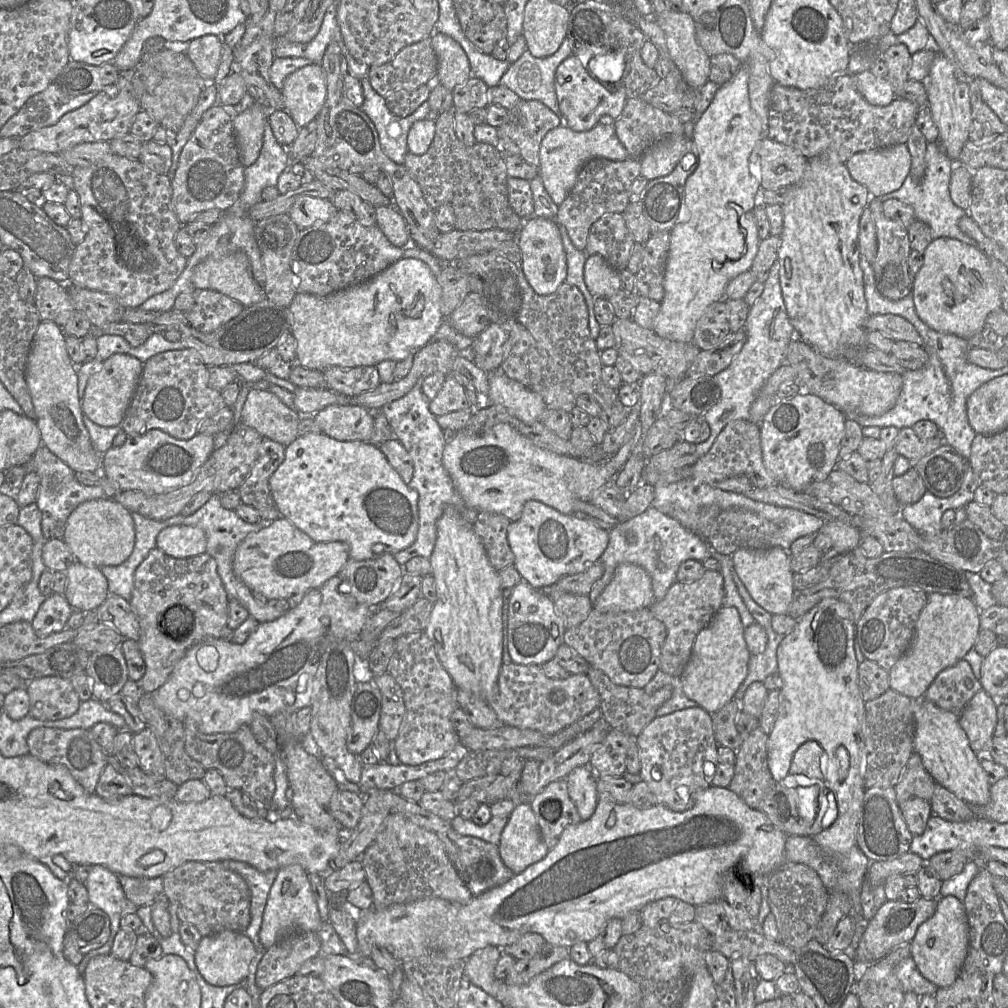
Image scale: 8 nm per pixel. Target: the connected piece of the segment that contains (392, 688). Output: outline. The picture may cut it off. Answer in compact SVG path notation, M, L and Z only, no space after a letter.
M424 631L404 634L395 642L395 651L390 660L388 671L372 677L382 696L379 729L392 742L401 764L417 766L447 756L460 743L459 735L451 721L452 713L459 707L458 688L442 666L432 641Z

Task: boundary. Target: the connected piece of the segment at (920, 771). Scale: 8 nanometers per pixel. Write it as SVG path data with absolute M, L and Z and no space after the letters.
M912 753L899 782L894 787L896 801L900 805L910 798L918 797L930 802L936 785L935 780L924 768L921 757Z

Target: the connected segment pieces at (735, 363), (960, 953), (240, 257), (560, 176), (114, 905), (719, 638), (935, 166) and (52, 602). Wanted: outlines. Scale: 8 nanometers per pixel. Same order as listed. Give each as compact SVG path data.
M777 260L770 269L762 294L749 308L744 329L746 342L743 348L726 369L714 376L720 389L720 398L702 416L702 420L709 425L710 436L706 441L695 444L699 458L707 454L727 423L734 420L749 420L750 407L761 388L769 377L786 362L787 348L790 341L796 336L796 331L787 315L779 281Z
M954 896L939 897L936 911L923 922L910 942L911 953L921 975L937 987L949 987L956 981L969 947L969 929L963 902Z
M243 252L201 262L194 269L192 283L195 290L220 292L244 307L266 298L264 288L255 281L249 258Z
M600 122L592 129L583 132L558 126L544 136L539 152L539 175L546 191L557 206L565 200L574 186L581 167L587 161L598 157L612 161L624 161L629 158L629 154L619 141L611 122Z
M91 865L85 886L88 890L89 904L108 914L111 932L108 941L102 947L86 954L77 966L83 977L87 964L94 956L111 953L114 938L121 929L122 917L130 913L136 913L138 909L127 899L118 875L102 865Z
M721 607L710 624L696 636L691 657L680 676L686 697L713 715L728 702L745 680L750 653L744 636L744 627L734 607Z
M938 142L927 143L925 163L926 169L922 180L915 181L909 173L898 190L881 196L878 199L882 202L889 199L897 199L911 206L916 219L929 227L933 240L946 237L976 246L975 240L964 234L958 225L960 219L968 215L968 211L957 207L950 197L949 183L951 171L955 163L946 156Z
M53 593L48 596L32 621L36 635L46 637L64 630L73 611L64 595Z

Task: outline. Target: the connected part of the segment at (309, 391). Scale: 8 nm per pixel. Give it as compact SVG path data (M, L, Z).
M297 387L293 395L294 406L299 413L316 413L331 404L354 403L327 388Z

